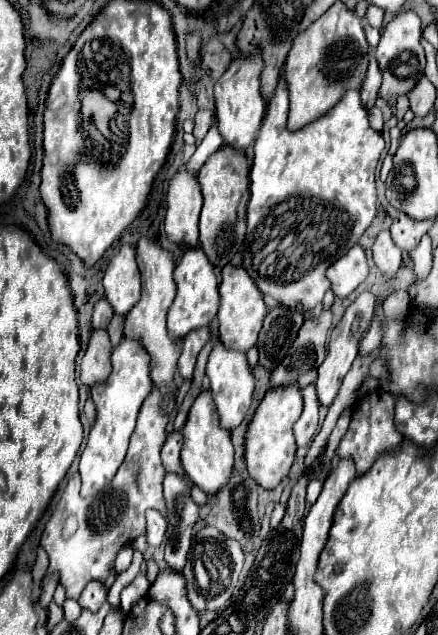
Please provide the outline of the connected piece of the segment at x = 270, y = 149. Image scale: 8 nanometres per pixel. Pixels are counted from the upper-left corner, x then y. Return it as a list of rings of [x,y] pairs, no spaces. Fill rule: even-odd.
[[[281,77],[267,103],[267,113],[253,145],[255,159],[249,175],[251,195],[247,203],[243,265],[263,295],[271,295],[287,307],[301,303],[301,309],[313,309],[323,301],[323,295],[329,289],[329,281],[325,279],[327,267],[355,247],[377,217],[375,167],[385,143],[381,133],[369,127],[367,109],[363,107],[357,89],[349,89],[333,109],[299,131],[287,129],[287,113],[289,91],[287,81]]]

